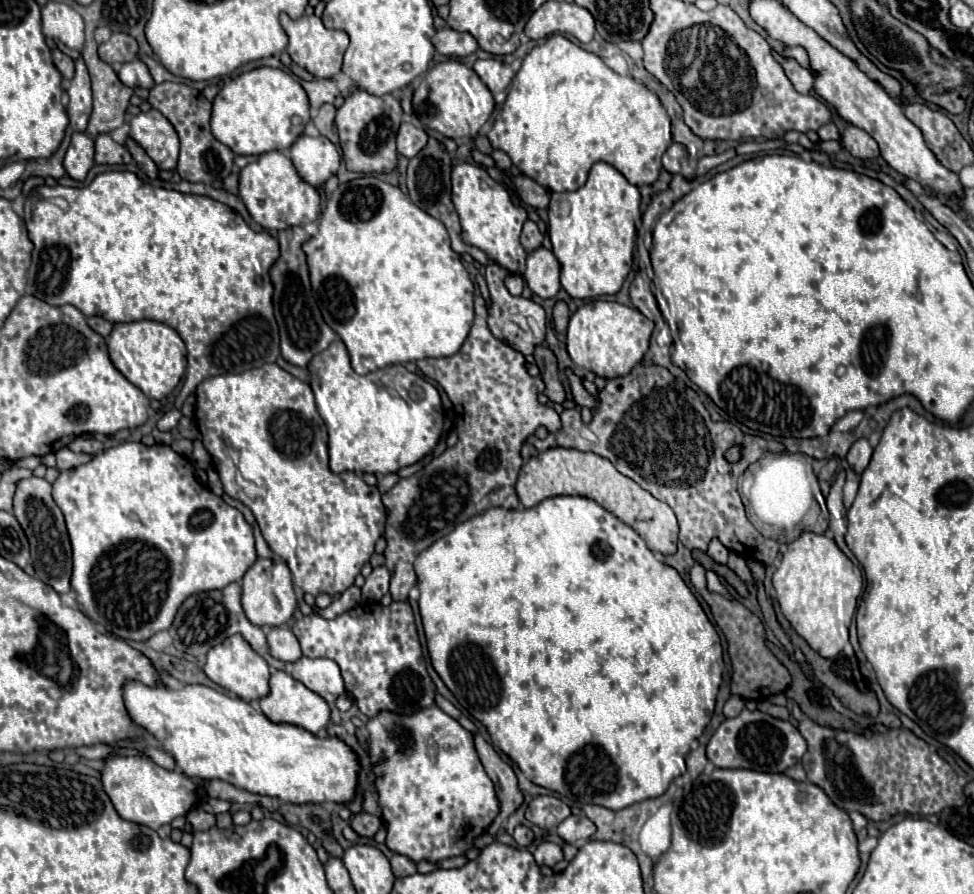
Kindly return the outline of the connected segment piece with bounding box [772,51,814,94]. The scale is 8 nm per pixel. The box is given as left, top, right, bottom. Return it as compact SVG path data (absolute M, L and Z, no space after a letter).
M772 51L772 54L774 58L784 66L784 70L786 70L788 78L792 80L792 84L796 86L796 90L798 90L800 94L808 94L808 92L812 90L812 84L814 84L812 74L810 74L808 70L804 70L804 68L802 68L796 60L792 60L792 58L783 59L775 51Z

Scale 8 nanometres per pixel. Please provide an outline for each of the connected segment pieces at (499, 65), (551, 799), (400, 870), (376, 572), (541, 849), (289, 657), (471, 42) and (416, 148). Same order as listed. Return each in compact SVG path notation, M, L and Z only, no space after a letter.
M490 58L490 60L476 60L474 72L490 88L492 94L506 90L510 86L512 78L514 78L514 70L510 68L510 64L494 60L494 58Z
M536 796L526 808L526 820L544 830L554 830L564 818L570 816L570 808L556 796Z
M394 854L392 856L392 870L394 870L394 876L400 878L400 876L410 876L410 874L416 874L416 864L412 860L408 860L406 856L400 856L400 854Z
M386 566L374 568L362 586L362 598L380 602L380 598L388 592L388 582L390 582L390 572L386 570Z
M542 842L534 850L534 858L540 866L544 864L544 866L552 868L556 862L562 860L562 848L558 844L552 844L552 842Z
M274 626L268 630L266 640L268 640L270 654L282 662L296 662L296 658L302 656L300 644L298 644L298 640L290 628Z
M446 26L436 32L434 46L444 56L462 58L462 56L470 56L478 48L478 42L474 40L474 36L470 32L458 32L458 30L452 30L450 26Z
M402 122L398 130L398 152L402 156L414 158L424 148L424 142L428 142L428 134L422 128L410 122Z

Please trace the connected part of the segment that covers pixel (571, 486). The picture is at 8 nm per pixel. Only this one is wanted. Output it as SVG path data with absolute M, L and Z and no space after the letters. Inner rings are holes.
M548 448L538 456L530 458L518 476L516 492L520 502L530 508L542 502L544 498L570 494L570 496L586 496L596 500L604 510L612 512L624 524L634 528L642 540L648 544L652 552L674 554L678 542L678 522L672 508L660 500L656 500L650 492L640 488L634 480L620 474L610 460L594 454L594 452L580 452L572 448Z

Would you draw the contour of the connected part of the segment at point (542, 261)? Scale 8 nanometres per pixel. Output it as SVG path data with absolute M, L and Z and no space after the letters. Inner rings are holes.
M544 246L528 254L524 280L528 288L540 298L554 298L560 290L560 264L556 256Z

